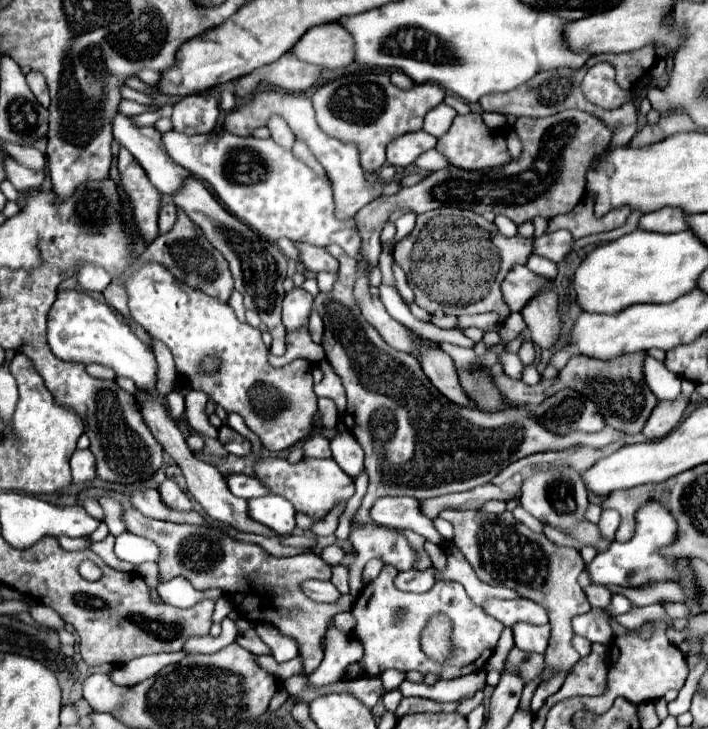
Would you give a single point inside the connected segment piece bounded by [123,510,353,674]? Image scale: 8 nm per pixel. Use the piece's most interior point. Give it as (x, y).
(206, 556)

